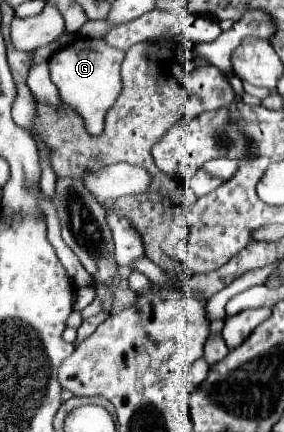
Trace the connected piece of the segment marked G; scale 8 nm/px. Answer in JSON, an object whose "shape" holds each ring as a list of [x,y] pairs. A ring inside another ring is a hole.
{"shape":[[[86,39],[84,47],[68,45],[50,57],[52,82],[58,88],[62,101],[74,107],[82,115],[90,135],[100,135],[104,131],[104,117],[122,91],[122,77],[120,77],[122,61],[124,53],[116,51],[114,47],[108,47],[104,39]]]}

